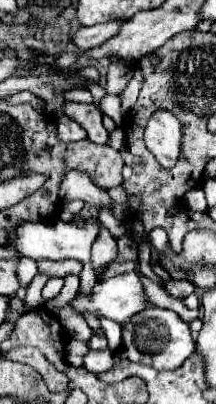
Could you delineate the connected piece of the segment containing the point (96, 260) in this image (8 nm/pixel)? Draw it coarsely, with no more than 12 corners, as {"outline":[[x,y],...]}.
{"outline":[[100,223],[92,245],[91,264],[98,269],[113,262],[117,241]]}

